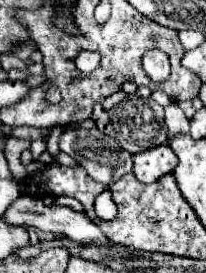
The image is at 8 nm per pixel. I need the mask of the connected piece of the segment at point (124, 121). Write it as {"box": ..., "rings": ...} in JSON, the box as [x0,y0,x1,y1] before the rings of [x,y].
{"box":[93,90,167,154],"rings":[[[119,90],[93,106],[93,120],[97,122],[97,128],[103,134],[119,138],[123,144],[123,150],[129,150],[131,154],[139,154],[155,146],[167,144],[167,126],[163,120],[163,106],[159,106],[151,98],[145,98],[143,102],[141,96]]]}

